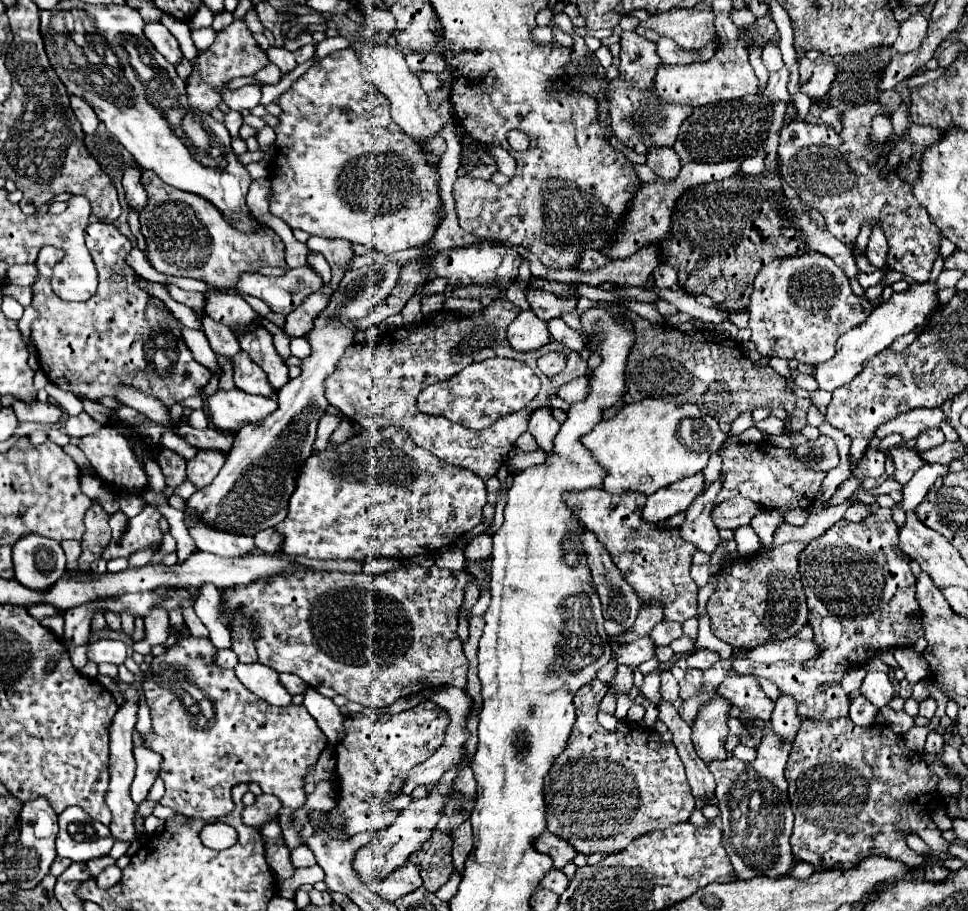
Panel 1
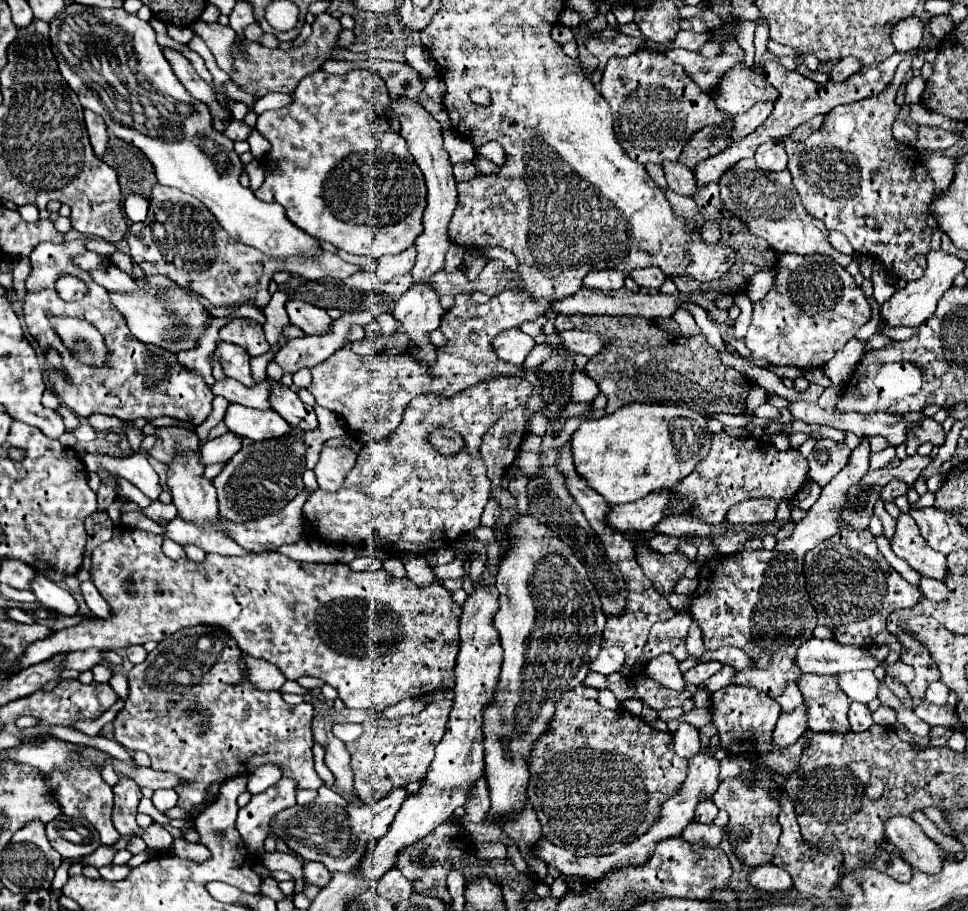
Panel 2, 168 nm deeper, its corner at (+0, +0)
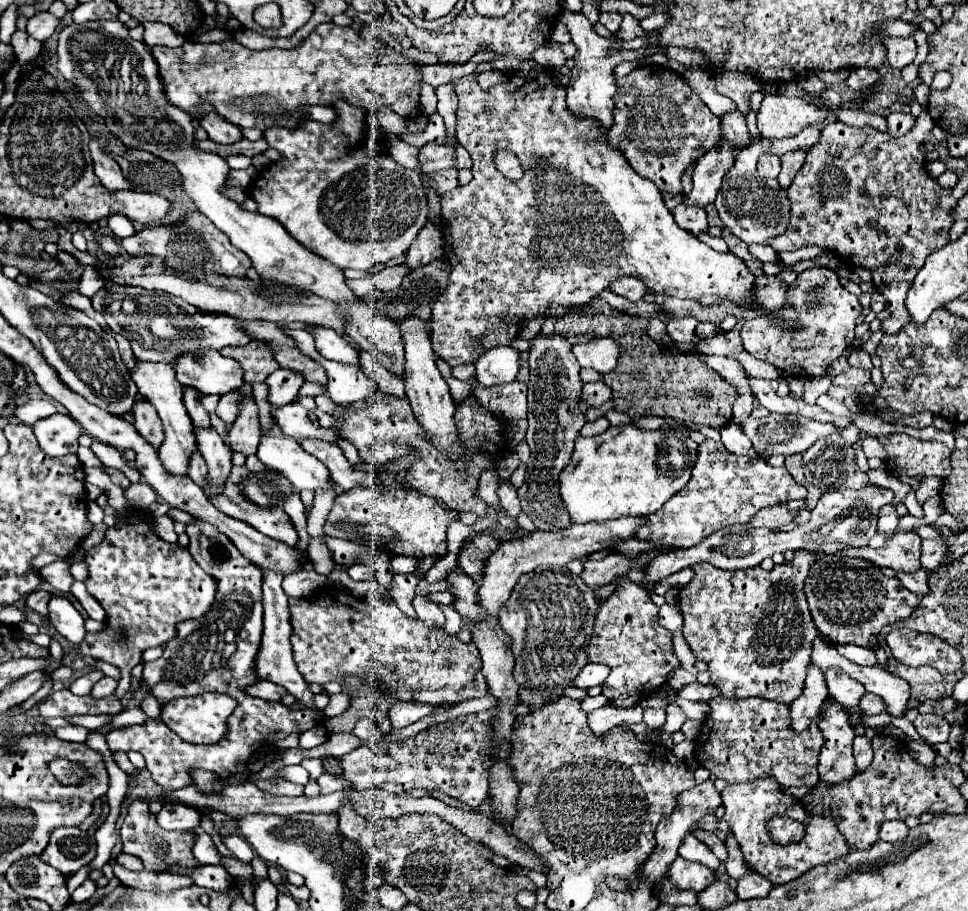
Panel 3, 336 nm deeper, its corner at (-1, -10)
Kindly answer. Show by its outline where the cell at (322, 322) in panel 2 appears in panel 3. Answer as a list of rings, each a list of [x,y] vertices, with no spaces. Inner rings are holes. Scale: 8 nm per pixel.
[[[306,324],[306,328],[314,336],[316,350],[320,352],[320,356],[328,360],[338,360],[338,362],[360,364],[360,354],[352,346],[348,346],[348,342],[338,332],[318,324]]]

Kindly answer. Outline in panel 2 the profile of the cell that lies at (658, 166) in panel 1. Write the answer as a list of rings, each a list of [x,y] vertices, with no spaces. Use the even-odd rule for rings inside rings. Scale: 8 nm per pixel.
[[[663,162],[665,178],[669,184],[669,190],[681,194],[681,196],[695,196],[697,194],[697,180],[693,178],[693,172],[681,164],[681,162]]]

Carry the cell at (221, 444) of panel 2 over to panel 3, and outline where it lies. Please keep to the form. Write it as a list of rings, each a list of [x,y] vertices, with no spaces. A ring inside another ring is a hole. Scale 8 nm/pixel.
[[[246,400],[240,408],[240,414],[232,428],[228,430],[228,446],[232,452],[240,454],[256,454],[260,440],[260,422],[258,422],[258,408],[254,400]]]

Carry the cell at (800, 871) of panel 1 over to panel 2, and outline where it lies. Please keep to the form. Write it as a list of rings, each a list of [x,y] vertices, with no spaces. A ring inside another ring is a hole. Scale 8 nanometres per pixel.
[[[769,864],[769,866],[757,866],[747,874],[747,880],[753,888],[767,890],[767,892],[785,892],[793,888],[793,880],[789,880],[789,874],[785,874],[781,868]]]

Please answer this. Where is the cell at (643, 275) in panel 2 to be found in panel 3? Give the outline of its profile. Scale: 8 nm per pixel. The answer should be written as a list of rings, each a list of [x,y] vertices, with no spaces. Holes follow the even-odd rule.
[[[618,278],[618,280],[614,280],[614,284],[610,284],[610,290],[632,302],[642,300],[650,294],[650,288],[638,278]]]

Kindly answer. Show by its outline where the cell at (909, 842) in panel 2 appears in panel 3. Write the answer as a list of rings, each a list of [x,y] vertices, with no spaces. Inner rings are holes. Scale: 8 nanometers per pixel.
[[[892,820],[892,822],[886,822],[882,824],[880,828],[880,840],[884,842],[898,842],[898,840],[904,840],[908,836],[909,828],[900,822],[900,820]]]

